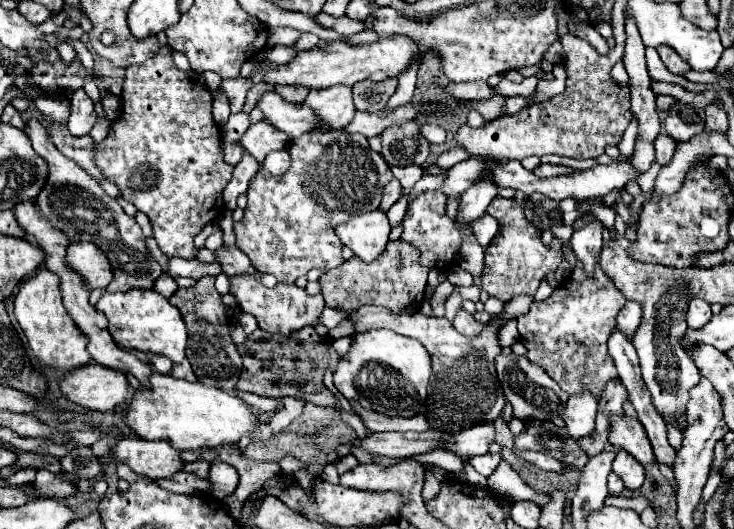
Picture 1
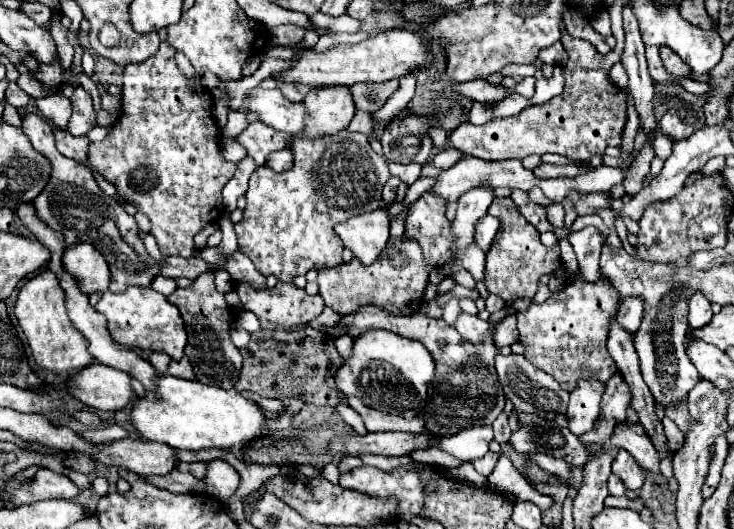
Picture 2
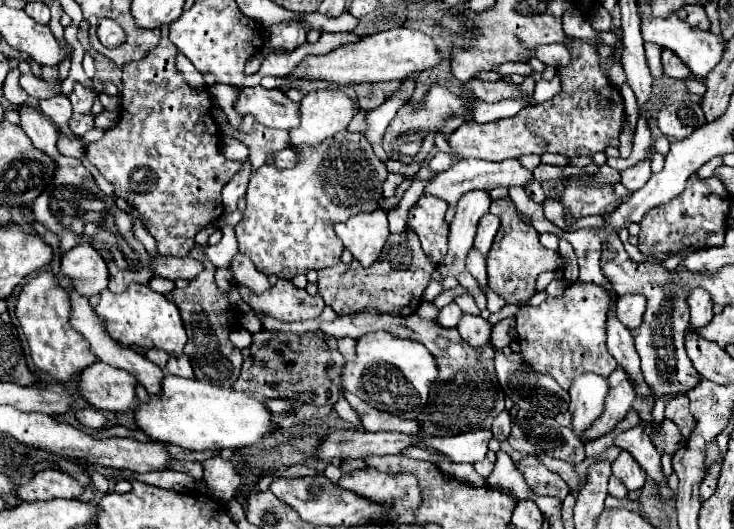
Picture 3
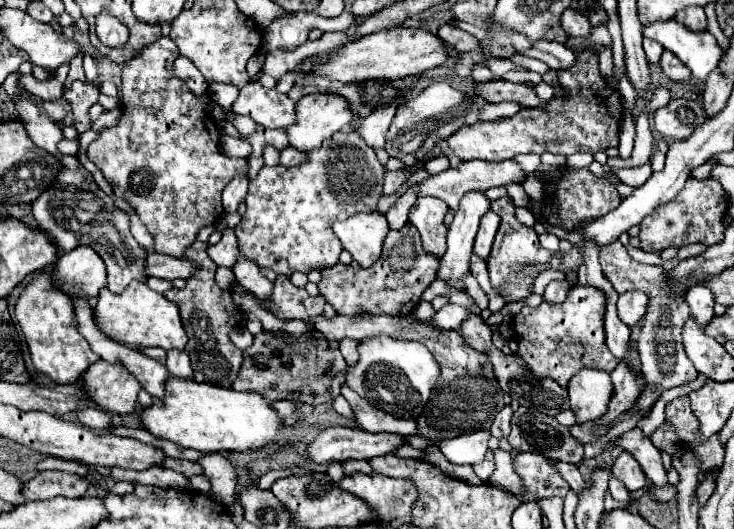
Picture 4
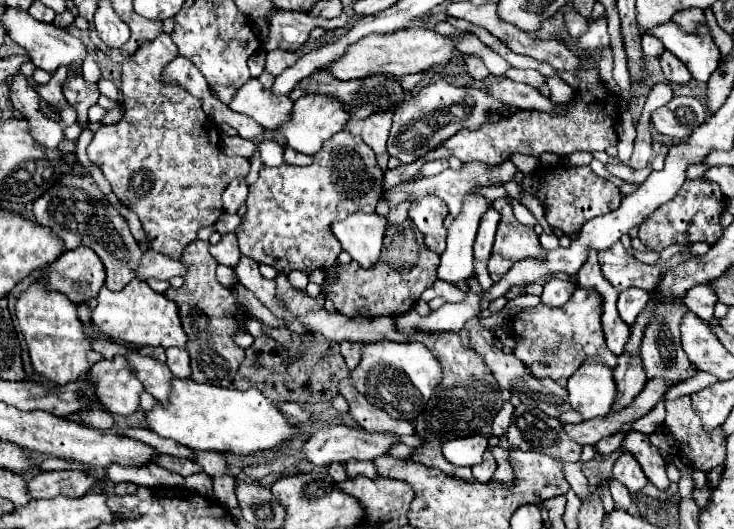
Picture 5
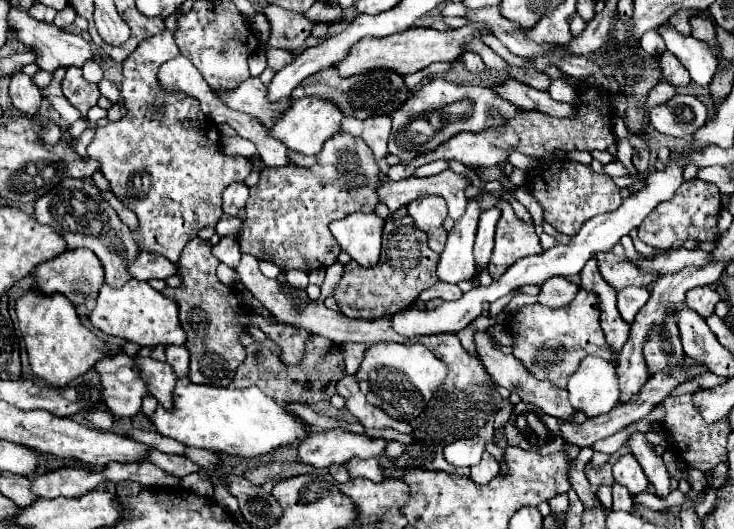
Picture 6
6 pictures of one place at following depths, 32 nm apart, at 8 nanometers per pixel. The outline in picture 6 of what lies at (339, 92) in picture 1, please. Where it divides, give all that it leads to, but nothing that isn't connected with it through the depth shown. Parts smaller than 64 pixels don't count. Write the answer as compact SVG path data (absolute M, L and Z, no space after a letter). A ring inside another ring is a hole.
M302 98L296 100L294 106L268 130L268 134L276 140L280 140L286 148L300 152L300 154L318 154L322 150L322 144L334 136L338 132L340 120L344 118L344 114L338 108L332 108L332 104L324 102L324 100L314 100L312 98Z

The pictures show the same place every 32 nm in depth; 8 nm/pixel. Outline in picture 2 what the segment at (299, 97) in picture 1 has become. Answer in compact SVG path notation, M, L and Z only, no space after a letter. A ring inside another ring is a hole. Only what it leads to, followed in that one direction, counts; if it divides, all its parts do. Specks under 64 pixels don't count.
M284 82L280 84L280 92L284 92L284 96L288 96L292 102L302 102L304 96L308 94L308 90L312 90L314 86L302 84L302 82Z

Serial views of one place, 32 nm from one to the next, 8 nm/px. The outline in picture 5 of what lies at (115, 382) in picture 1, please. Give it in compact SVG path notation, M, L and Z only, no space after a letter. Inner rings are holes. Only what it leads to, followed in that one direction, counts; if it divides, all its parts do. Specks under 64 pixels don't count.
M124 356L112 360L100 360L92 366L92 376L96 376L98 400L108 412L118 416L130 416L140 406L140 394L144 392L142 382L136 378Z

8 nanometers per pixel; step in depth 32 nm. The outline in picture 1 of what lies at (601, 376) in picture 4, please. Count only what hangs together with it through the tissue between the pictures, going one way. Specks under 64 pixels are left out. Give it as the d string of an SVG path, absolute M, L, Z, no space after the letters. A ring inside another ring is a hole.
M588 388L570 396L562 418L566 422L568 432L576 440L592 432L594 422L596 422L596 414L598 414L598 400L600 398L594 392L590 392Z

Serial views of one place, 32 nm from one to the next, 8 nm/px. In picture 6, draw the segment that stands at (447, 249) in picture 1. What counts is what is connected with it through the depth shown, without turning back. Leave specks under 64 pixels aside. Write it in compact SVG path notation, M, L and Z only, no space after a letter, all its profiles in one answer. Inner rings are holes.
M438 194L422 196L408 204L408 214L414 216L418 228L424 228L424 232L428 232L428 246L440 254L444 250L448 236L446 230L442 228L442 222L448 216L446 200Z

